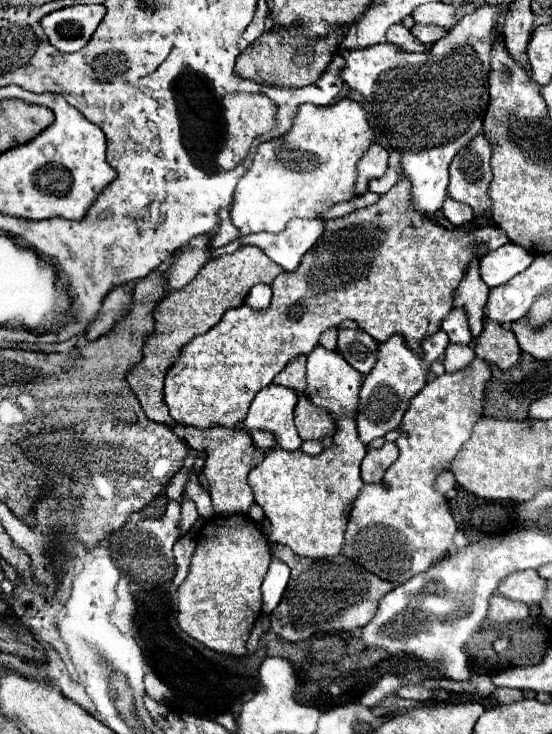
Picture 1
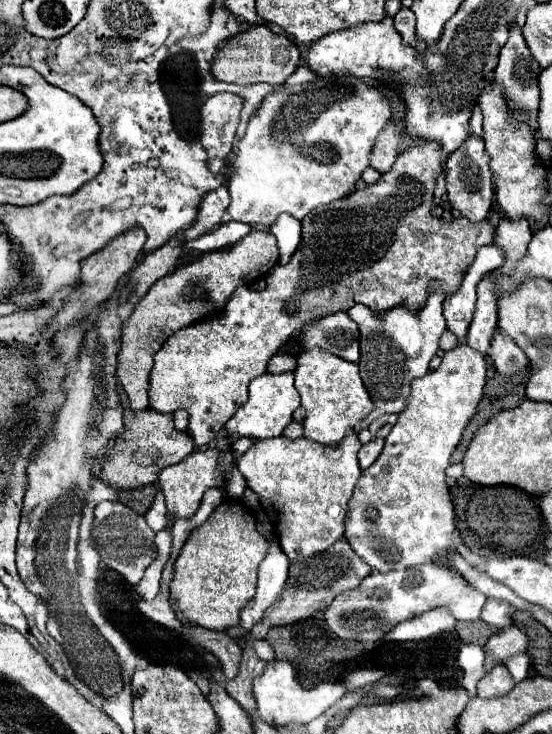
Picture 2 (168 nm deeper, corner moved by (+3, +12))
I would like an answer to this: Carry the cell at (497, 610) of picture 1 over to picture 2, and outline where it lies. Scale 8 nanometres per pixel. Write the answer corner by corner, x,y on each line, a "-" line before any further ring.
486,600
484,608
482,608
482,620
496,630
504,630
504,628
512,626
512,614
514,612
516,612
516,608
510,606
508,602

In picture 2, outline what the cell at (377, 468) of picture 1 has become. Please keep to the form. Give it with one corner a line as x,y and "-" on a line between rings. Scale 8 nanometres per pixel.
374,438
374,440
370,440
368,444
364,444
364,446
360,448
360,452
358,452
360,468
368,468
368,466
372,466
374,460
380,456
382,448
384,448
384,440
382,440
382,438

